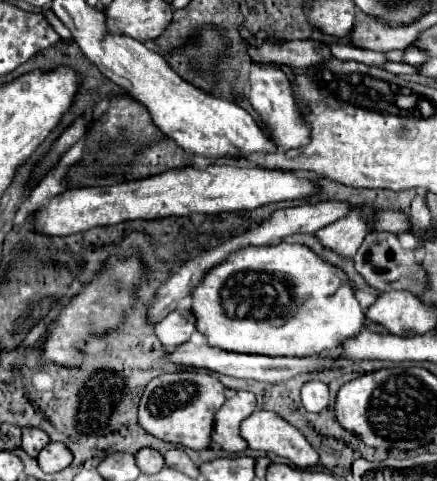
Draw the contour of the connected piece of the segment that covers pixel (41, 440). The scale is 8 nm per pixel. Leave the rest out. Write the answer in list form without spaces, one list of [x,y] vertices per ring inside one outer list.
[[[22,428],[22,450],[36,458],[38,452],[50,442],[50,438],[46,436],[46,432],[42,432],[40,428]]]

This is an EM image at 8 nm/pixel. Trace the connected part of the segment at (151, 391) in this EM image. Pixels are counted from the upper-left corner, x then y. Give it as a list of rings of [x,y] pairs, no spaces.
[[[206,372],[162,374],[146,386],[138,406],[138,422],[148,434],[160,440],[204,450],[210,444],[214,414],[224,400],[224,386]]]

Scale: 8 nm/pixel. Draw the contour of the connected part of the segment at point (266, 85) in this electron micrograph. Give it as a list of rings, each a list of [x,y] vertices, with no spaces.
[[[250,66],[250,102],[256,112],[260,112],[262,120],[268,124],[270,140],[282,148],[298,148],[308,144],[310,128],[304,124],[294,98],[290,94],[290,82],[286,74],[276,66]]]

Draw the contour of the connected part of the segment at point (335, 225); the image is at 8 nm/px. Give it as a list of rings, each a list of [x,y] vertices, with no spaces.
[[[350,212],[346,218],[328,224],[326,228],[318,230],[314,236],[320,240],[324,248],[336,252],[342,258],[352,258],[358,252],[366,232],[370,230],[372,226],[364,222],[358,212]]]

